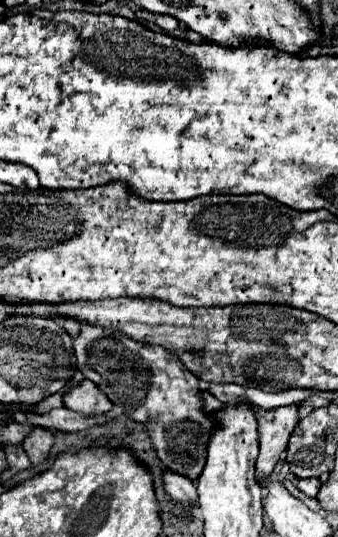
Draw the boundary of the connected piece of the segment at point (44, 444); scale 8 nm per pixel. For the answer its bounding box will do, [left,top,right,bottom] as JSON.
[23,426,53,464]

